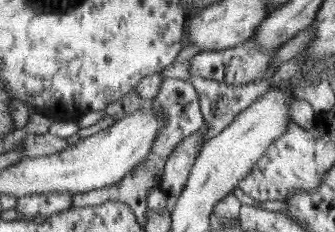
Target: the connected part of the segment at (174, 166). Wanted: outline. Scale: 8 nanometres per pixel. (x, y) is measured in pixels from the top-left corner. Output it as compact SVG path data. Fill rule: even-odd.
M203 124L195 134L183 138L167 158L159 189L169 196L171 202L182 193L187 184L189 171L202 146L201 137L207 129L207 124Z

